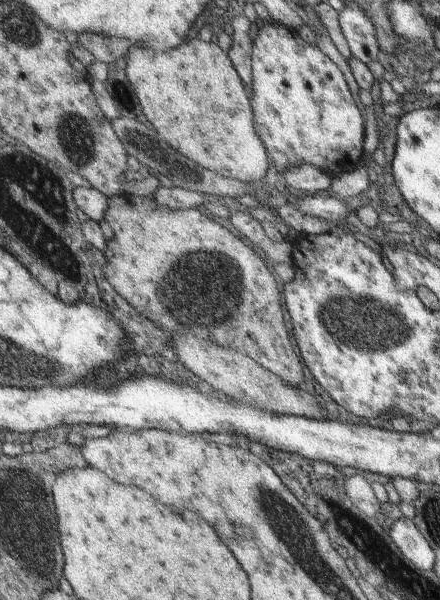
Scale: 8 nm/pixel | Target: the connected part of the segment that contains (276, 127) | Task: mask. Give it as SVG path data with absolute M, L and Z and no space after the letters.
M274 22L261 27L253 41L255 126L269 159L283 176L288 169L306 163L334 178L360 164L362 116L338 68L297 33Z

